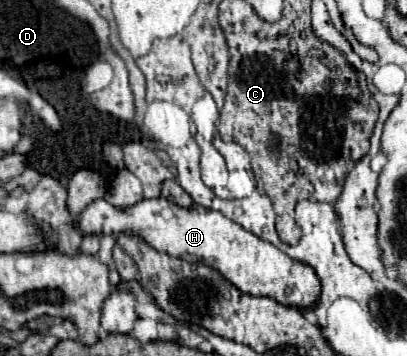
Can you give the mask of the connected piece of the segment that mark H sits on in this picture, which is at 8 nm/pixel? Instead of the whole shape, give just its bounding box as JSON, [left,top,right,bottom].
[78,196,322,310]

